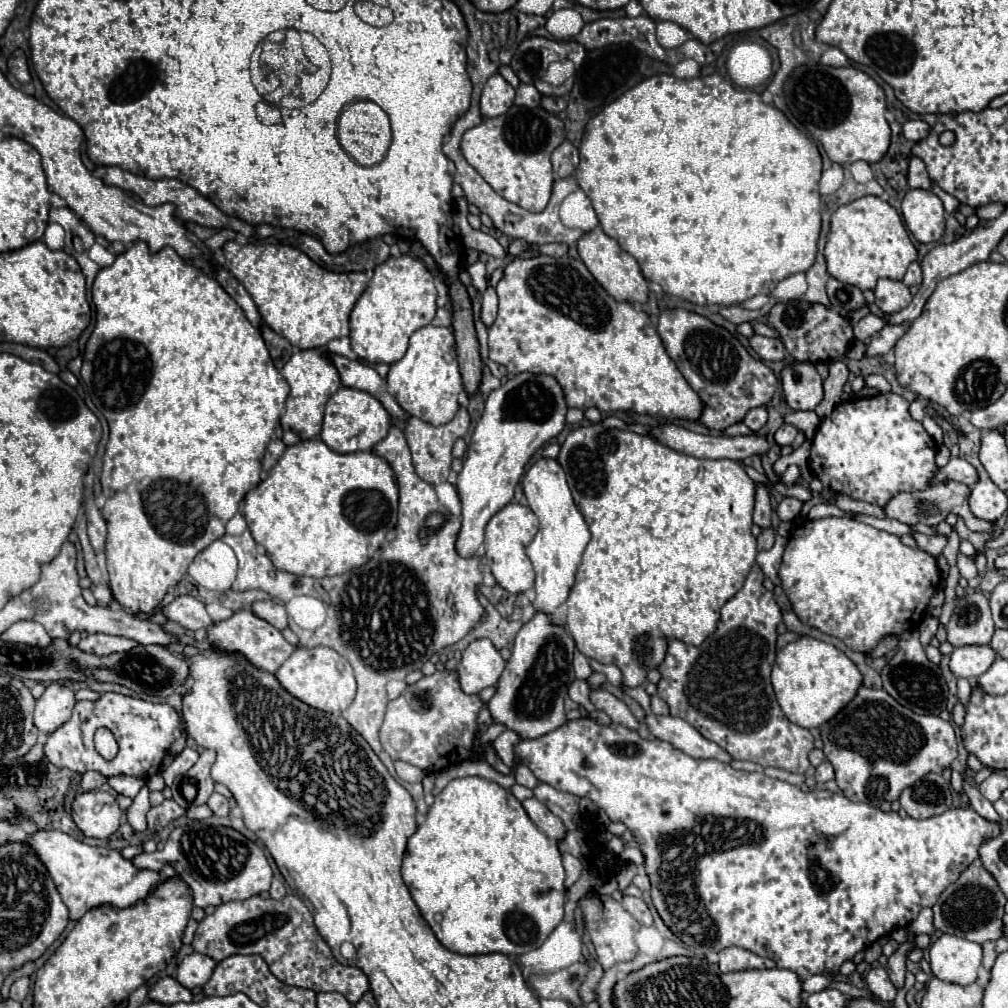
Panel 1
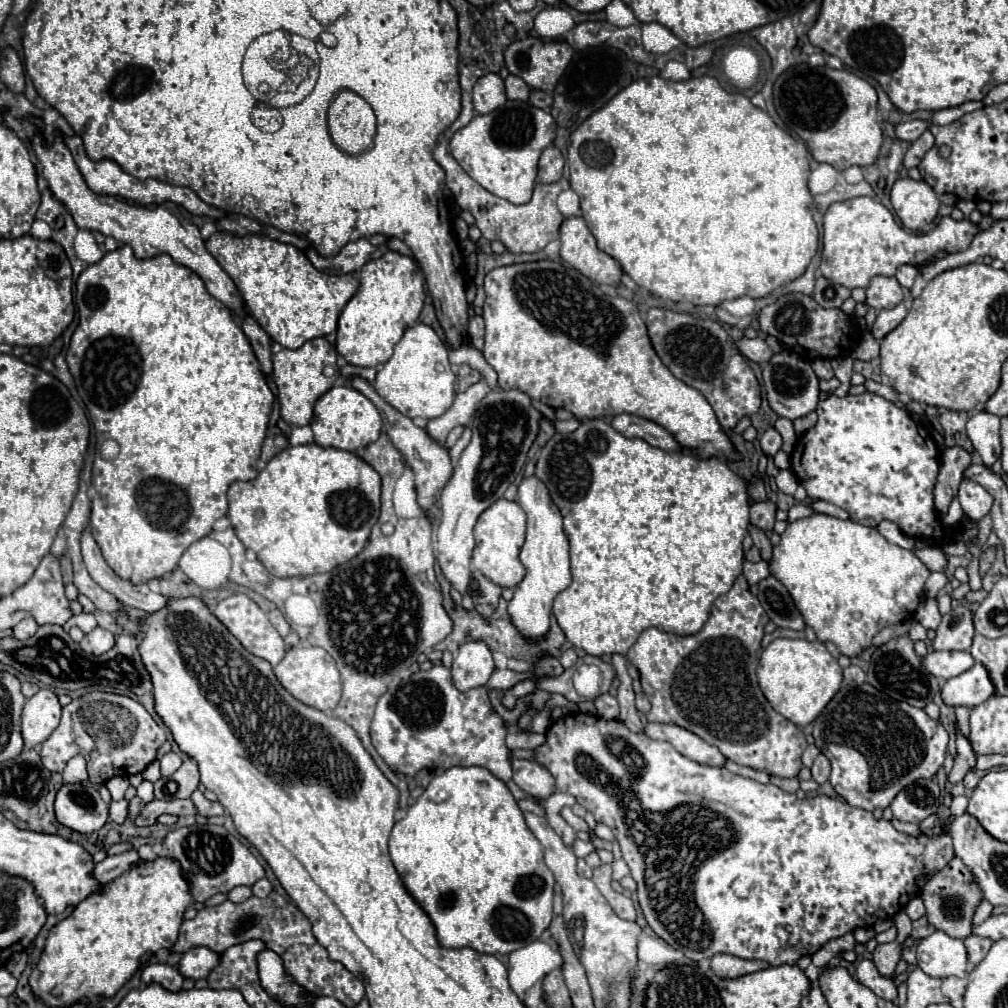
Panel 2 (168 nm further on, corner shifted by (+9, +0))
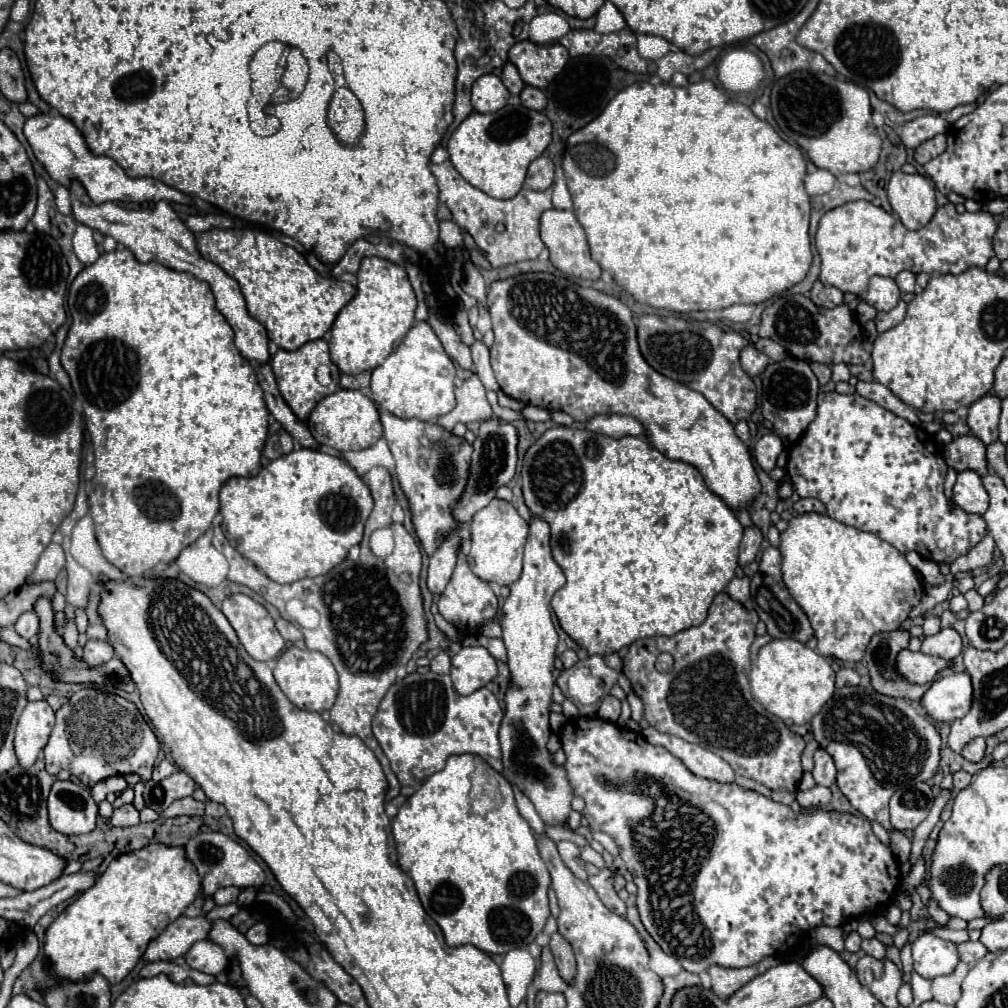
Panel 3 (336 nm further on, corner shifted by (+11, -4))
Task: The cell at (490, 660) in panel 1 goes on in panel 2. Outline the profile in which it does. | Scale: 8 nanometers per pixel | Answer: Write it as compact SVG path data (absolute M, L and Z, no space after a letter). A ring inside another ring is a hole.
M466 642L458 648L450 670L454 686L462 692L484 686L494 672L492 652L484 642Z

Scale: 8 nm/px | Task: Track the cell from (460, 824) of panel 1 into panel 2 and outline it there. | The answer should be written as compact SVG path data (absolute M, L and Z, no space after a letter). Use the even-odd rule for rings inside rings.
M452 766L446 772L432 778L428 788L422 792L422 796L408 808L408 816L404 820L398 820L390 834L390 856L392 862L404 880L408 892L418 900L418 904L426 910L426 914L432 918L438 934L438 942L444 948L474 948L482 954L510 954L516 948L522 948L534 940L540 938L540 934L548 928L552 920L552 890L554 890L554 874L544 864L544 848L536 840L536 836L530 832L530 828L524 822L524 814L518 808L514 796L510 794L508 786L490 774L490 770L482 766Z

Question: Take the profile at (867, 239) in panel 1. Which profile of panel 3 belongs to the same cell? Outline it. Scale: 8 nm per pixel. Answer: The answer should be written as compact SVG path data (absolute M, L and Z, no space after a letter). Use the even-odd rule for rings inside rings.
M866 200L848 202L834 210L828 210L816 232L816 248L822 258L820 282L834 286L842 292L862 296L868 290L872 276L894 278L898 272L940 272L960 274L972 266L984 268L992 252L992 236L998 220L1004 216L992 216L986 212L964 212L958 214L954 204L946 204L936 210L928 226L920 230L906 230L904 224L888 214L884 208L874 206Z

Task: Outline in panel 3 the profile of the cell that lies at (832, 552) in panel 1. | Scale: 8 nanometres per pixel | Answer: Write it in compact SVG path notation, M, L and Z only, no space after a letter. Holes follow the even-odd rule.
M828 514L794 516L788 522L788 528L780 534L780 554L784 584L796 604L806 612L814 628L818 654L832 656L842 662L860 662L872 636L878 632L896 630L924 594L924 582L920 574L906 562L904 554L882 538L846 526Z

